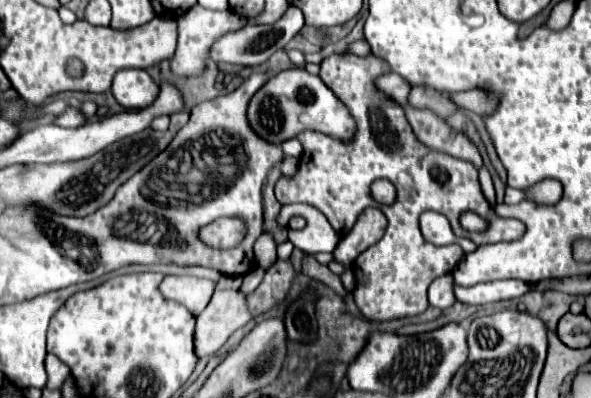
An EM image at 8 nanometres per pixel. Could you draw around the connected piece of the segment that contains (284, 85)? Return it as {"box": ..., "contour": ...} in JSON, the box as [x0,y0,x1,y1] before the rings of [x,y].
{"box":[248,69,354,145],"contour":[[[286,69],[272,77],[260,91],[254,93],[248,105],[248,123],[252,131],[272,145],[280,145],[288,139],[298,137],[298,133],[310,129],[332,135],[336,139],[352,139],[354,121],[342,101],[324,85],[318,75],[310,75],[306,69]]]}

